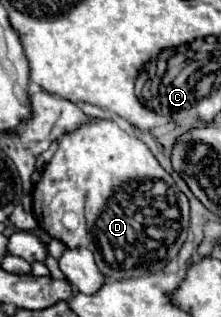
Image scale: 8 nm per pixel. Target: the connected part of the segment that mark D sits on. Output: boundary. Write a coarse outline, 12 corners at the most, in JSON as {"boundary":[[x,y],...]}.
{"boundary":[[114,120],[64,134],[38,226],[112,280],[164,270],[188,198]]}

